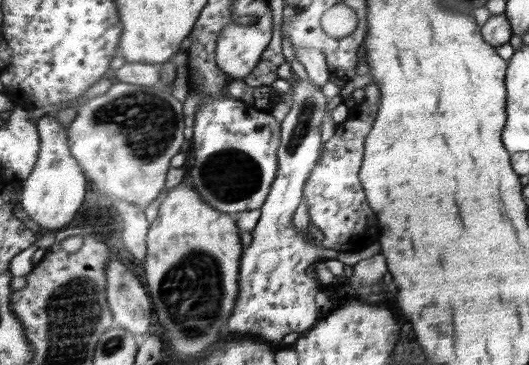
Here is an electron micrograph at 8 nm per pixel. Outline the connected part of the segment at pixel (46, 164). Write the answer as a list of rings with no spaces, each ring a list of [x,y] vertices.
[[[49,114],[38,120],[37,128],[42,138],[41,155],[23,184],[23,209],[41,228],[61,230],[69,226],[83,209],[89,192],[89,177],[71,150],[69,131],[56,115]]]

